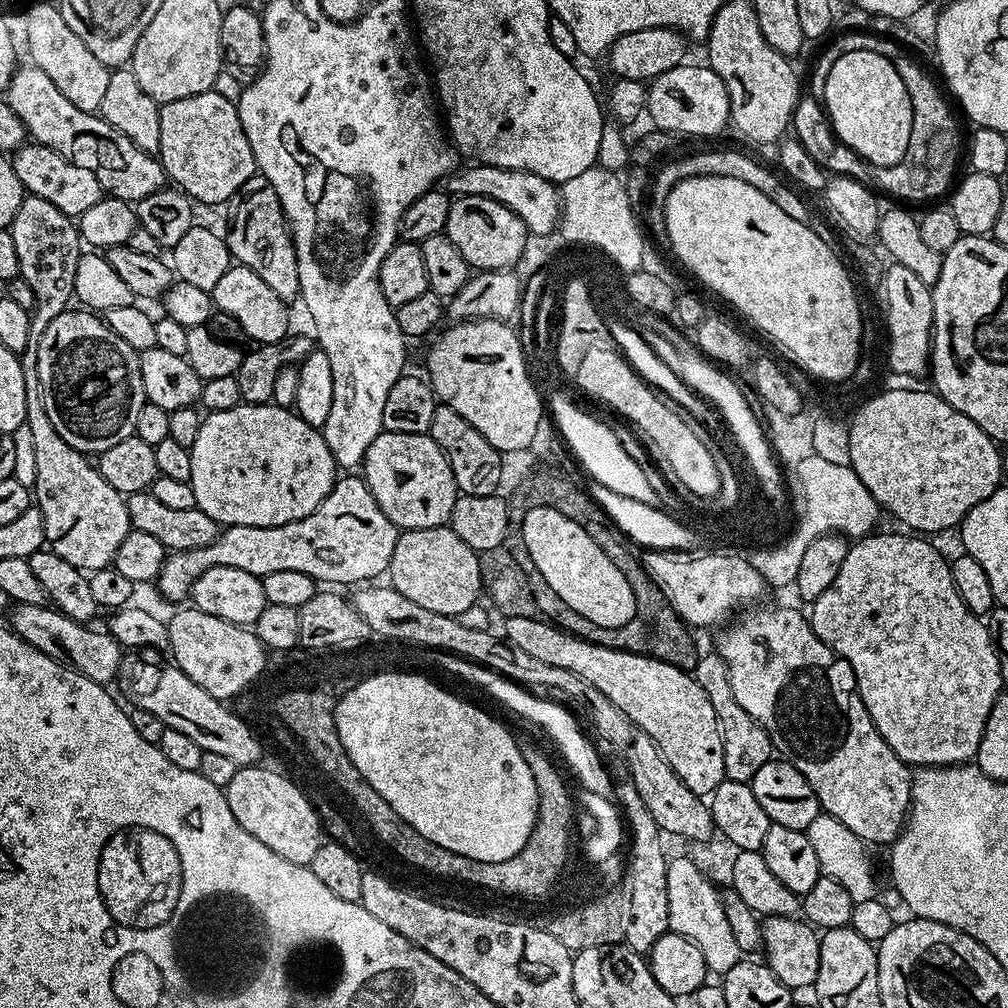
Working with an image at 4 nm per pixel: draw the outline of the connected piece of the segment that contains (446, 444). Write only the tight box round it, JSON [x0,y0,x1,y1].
[430,404,504,496]

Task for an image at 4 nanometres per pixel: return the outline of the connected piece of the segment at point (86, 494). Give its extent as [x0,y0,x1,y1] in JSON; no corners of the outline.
[9,195,130,570]

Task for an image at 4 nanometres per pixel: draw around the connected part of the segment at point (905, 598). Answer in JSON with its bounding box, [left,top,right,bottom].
[811,532,1002,768]

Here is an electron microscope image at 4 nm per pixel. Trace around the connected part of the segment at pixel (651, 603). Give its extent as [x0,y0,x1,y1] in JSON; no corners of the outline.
[537,590,702,674]

